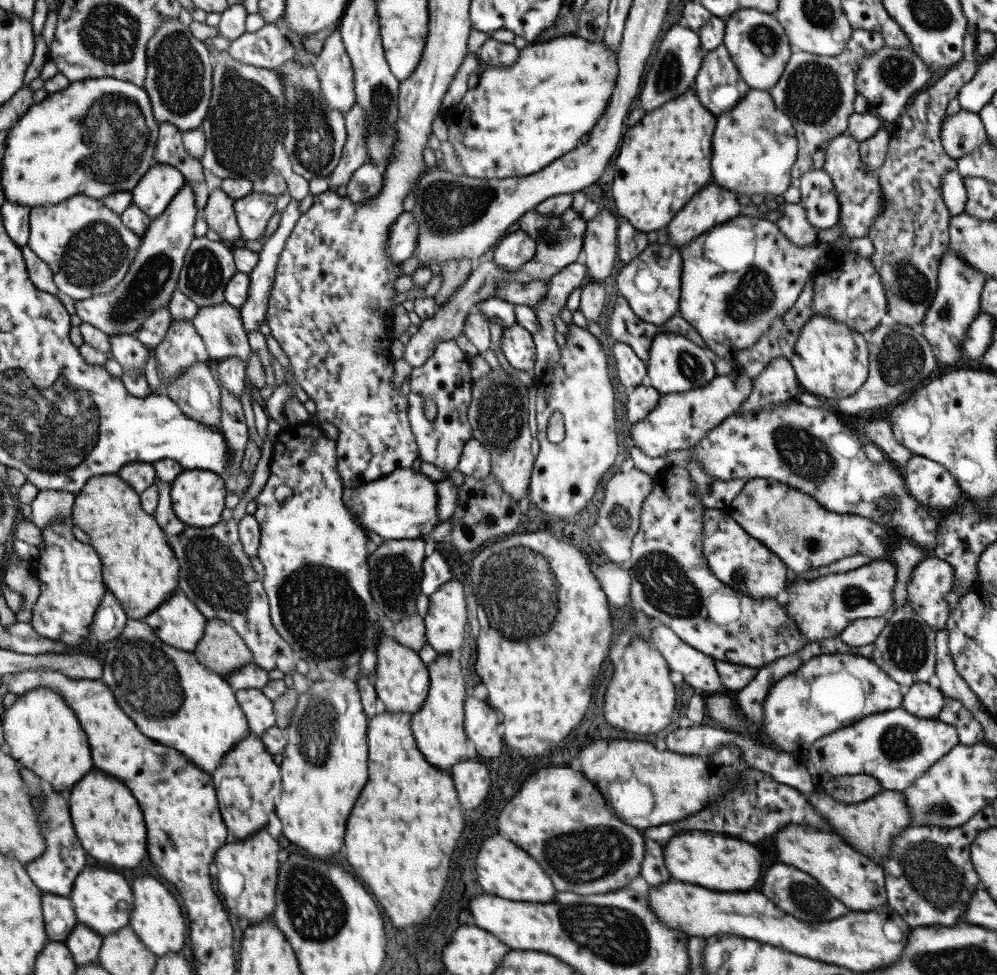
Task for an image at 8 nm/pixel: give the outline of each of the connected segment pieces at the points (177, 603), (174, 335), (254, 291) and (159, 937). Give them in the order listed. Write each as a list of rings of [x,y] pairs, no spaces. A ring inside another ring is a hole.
[[[177,588],[143,622],[155,637],[173,648],[192,651],[203,636],[206,618],[197,607]]]
[[[190,320],[171,321],[163,340],[156,344],[153,356],[161,382],[158,392],[166,395],[165,384],[181,376],[191,364],[206,362],[208,356],[201,337]]]
[[[291,198],[287,206],[285,206],[285,208],[280,213],[280,219],[278,221],[277,228],[268,238],[264,240],[261,250],[258,252],[257,262],[251,269],[251,272],[248,274],[247,296],[245,302],[240,307],[238,307],[243,323],[243,328],[246,330],[246,334],[250,330],[257,330],[259,324],[264,321],[267,299],[274,279],[279,253],[281,252],[285,240],[287,240],[289,233],[291,232],[294,224],[297,221],[297,218],[300,215],[297,208],[298,201]]]
[[[141,876],[129,883],[133,903],[127,925],[156,957],[181,953],[185,946],[185,920],[177,900],[161,882],[151,876]]]

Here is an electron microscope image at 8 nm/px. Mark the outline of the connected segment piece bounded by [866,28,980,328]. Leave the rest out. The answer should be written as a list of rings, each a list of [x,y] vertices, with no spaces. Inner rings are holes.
[[[968,28],[962,40],[962,59],[949,67],[945,75],[939,78],[925,91],[916,93],[895,120],[896,126],[890,133],[888,147],[883,164],[875,170],[876,181],[880,186],[880,196],[884,200],[882,211],[873,219],[867,229],[866,237],[871,241],[872,253],[868,258],[879,275],[886,298],[886,314],[895,323],[917,328],[922,316],[931,304],[936,290],[936,272],[941,255],[948,246],[948,222],[950,214],[942,199],[942,176],[948,170],[956,170],[957,161],[943,152],[940,130],[947,102],[956,98],[959,89],[976,71],[980,60],[975,52],[975,32]]]

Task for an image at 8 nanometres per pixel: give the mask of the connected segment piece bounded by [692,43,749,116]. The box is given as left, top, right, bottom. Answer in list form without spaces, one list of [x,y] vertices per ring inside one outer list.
[[[723,43],[704,53],[692,87],[699,102],[715,116],[731,110],[749,89]]]

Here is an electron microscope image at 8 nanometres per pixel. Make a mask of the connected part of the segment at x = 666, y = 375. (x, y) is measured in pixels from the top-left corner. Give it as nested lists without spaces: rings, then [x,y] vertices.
[[[659,333],[652,338],[645,366],[649,386],[660,394],[686,392],[706,386],[715,377],[715,368],[706,349],[683,338],[683,335]]]

